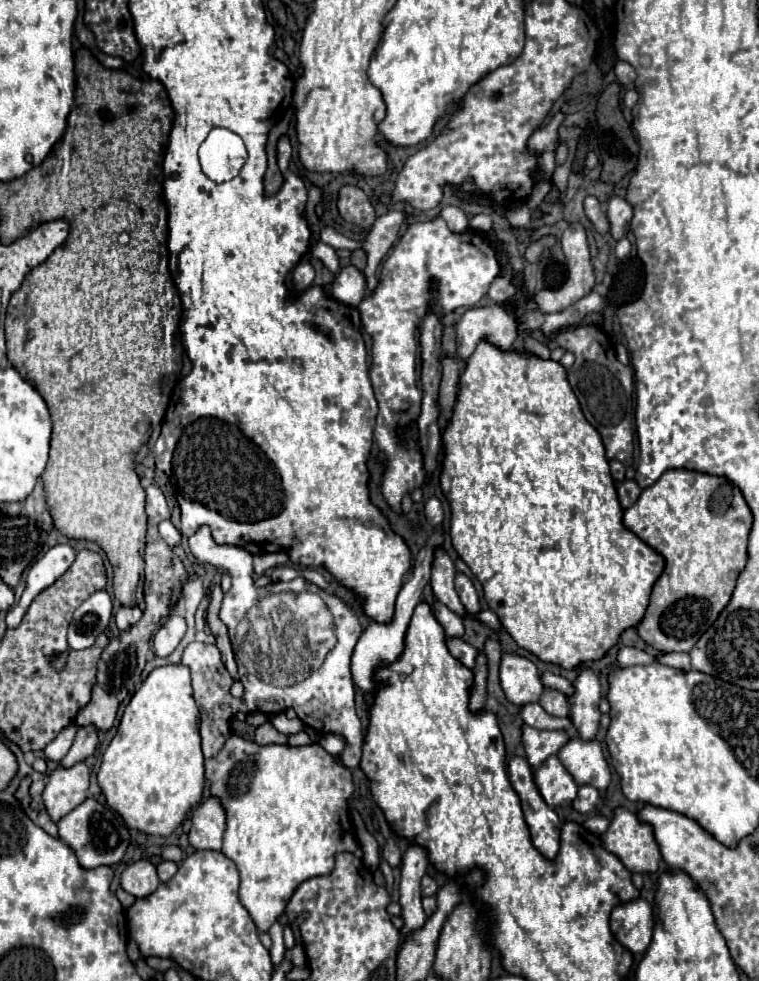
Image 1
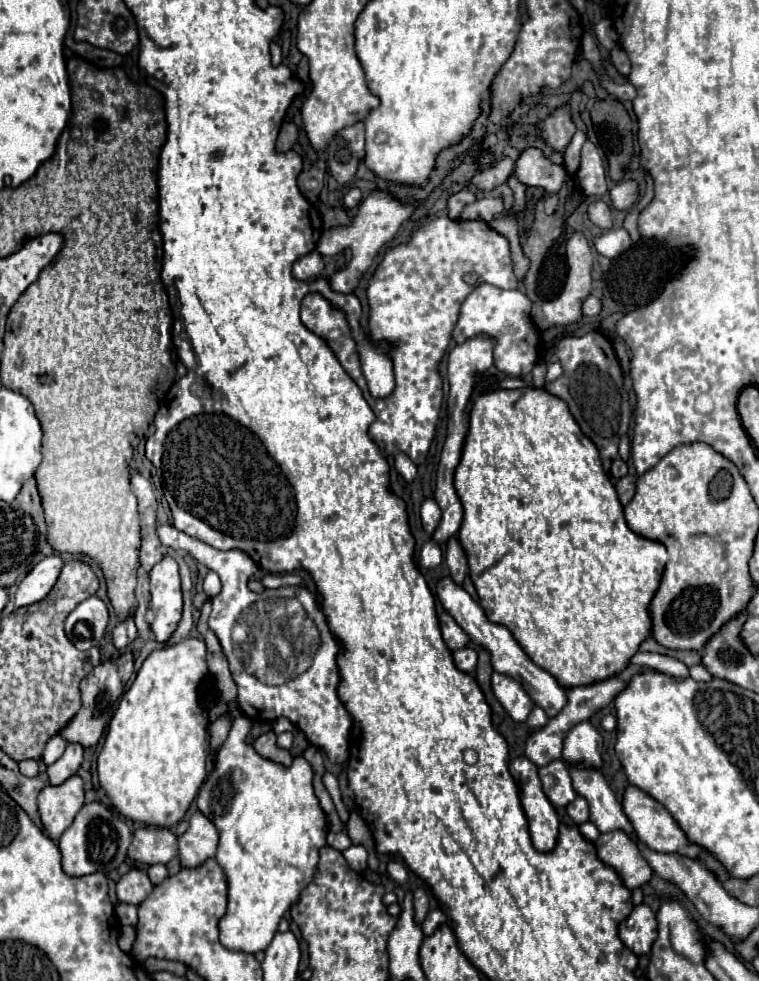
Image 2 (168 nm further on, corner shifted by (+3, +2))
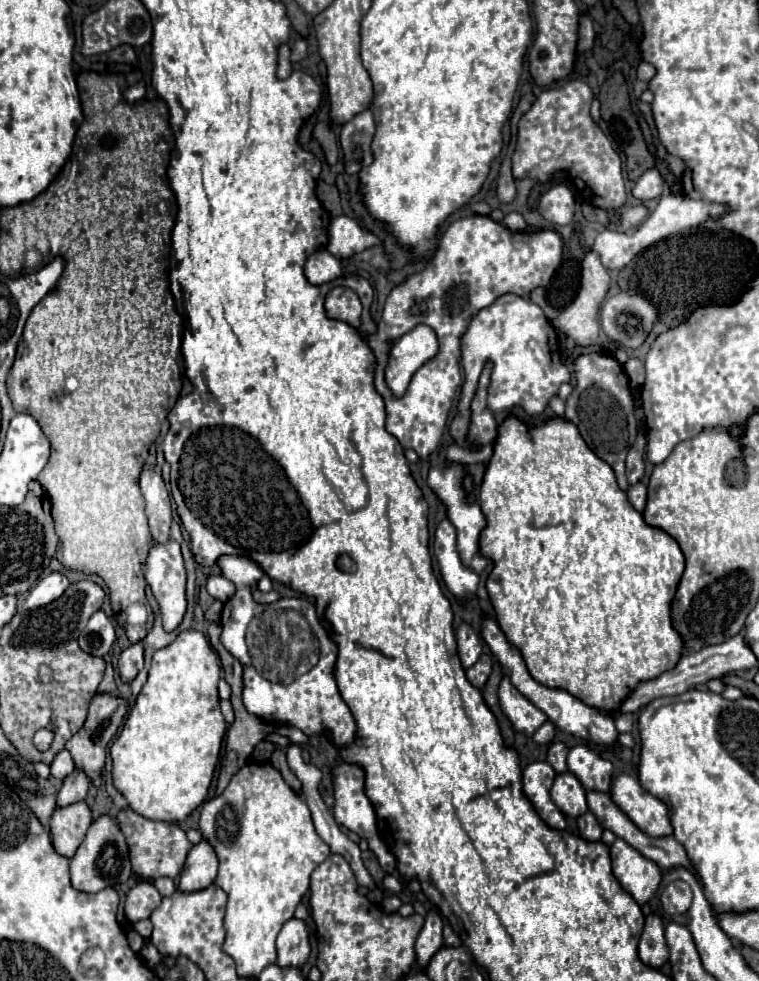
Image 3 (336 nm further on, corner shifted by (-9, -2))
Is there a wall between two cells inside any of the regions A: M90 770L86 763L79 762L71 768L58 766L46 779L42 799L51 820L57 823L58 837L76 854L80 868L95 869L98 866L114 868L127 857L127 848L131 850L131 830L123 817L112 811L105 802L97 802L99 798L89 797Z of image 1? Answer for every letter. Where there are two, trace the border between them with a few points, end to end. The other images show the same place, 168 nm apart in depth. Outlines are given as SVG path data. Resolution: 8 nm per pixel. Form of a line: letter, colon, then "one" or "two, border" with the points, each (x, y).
A: two, border (88, 796), (71, 810), (55, 822)

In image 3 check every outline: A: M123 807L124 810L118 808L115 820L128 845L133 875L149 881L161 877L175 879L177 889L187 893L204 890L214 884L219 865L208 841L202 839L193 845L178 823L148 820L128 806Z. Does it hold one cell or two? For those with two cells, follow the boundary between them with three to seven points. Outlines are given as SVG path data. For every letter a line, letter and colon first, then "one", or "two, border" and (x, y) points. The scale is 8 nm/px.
A: two, border (192, 844), (184, 862), (177, 879)

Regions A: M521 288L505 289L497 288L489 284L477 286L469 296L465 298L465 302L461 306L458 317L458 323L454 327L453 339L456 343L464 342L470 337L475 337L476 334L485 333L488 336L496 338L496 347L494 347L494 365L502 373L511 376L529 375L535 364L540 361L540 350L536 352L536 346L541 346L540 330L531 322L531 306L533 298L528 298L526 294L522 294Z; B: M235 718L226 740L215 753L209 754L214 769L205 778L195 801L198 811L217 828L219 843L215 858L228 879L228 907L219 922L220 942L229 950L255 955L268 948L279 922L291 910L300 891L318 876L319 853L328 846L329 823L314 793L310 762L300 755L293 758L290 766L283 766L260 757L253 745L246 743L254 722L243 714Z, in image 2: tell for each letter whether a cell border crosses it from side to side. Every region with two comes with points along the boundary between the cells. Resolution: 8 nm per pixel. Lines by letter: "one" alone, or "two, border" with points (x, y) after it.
A: one
B: one

